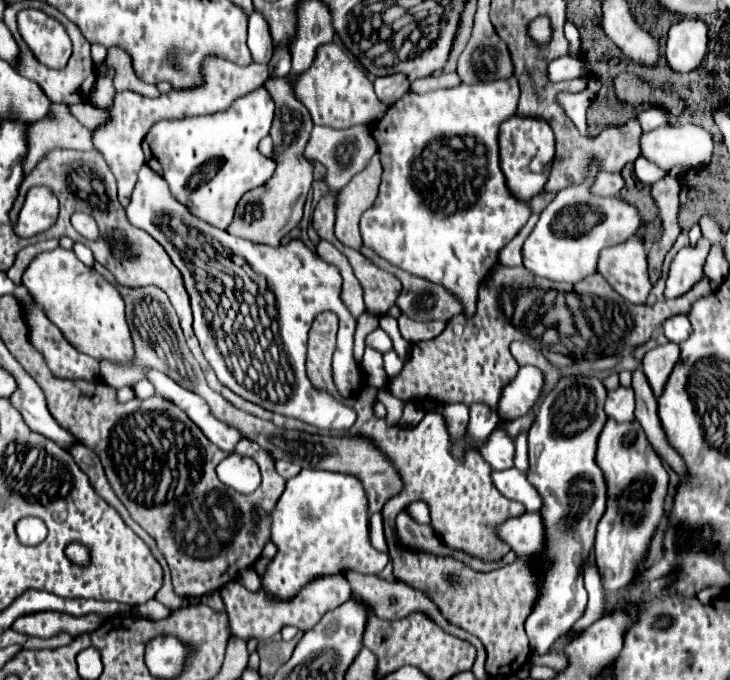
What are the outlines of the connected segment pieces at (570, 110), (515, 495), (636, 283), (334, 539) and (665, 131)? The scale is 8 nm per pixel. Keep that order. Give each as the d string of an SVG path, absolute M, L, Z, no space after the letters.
M582 90L582 92L558 92L556 94L556 102L558 106L564 110L566 116L570 116L570 120L576 124L576 128L582 132L582 136L586 134L586 110L592 104L596 96L590 90Z
M516 468L510 470L502 470L502 472L492 472L490 474L494 486L498 488L498 492L510 500L516 500L520 504L524 504L525 512L532 512L540 516L540 508L542 508L542 500L538 496L538 492L534 490L534 486L530 486L530 482L526 480L526 476L522 472L518 472Z
M638 236L604 248L598 258L598 272L622 298L632 304L644 304L652 290L646 268L646 250L642 238Z
M302 470L286 482L286 490L280 496L272 512L272 542L278 546L278 554L272 558L262 584L266 590L280 598L292 598L298 594L302 584L314 576L336 574L346 570L356 570L362 574L380 574L390 562L388 554L372 548L368 540L368 512L366 512L366 494L358 478L326 470Z
M697 125L672 126L656 129L649 133L643 132L640 137L641 155L658 164L660 168L669 172L676 166L706 166L712 158L712 136L708 130Z

